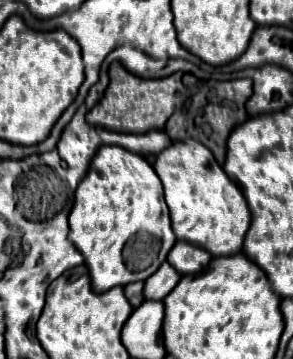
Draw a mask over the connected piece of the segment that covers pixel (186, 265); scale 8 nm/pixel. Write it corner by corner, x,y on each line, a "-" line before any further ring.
176,243
170,249
168,263
180,275
196,275
206,269
206,265
210,263
210,255
206,255
206,251
198,251
196,247
190,247
190,243

